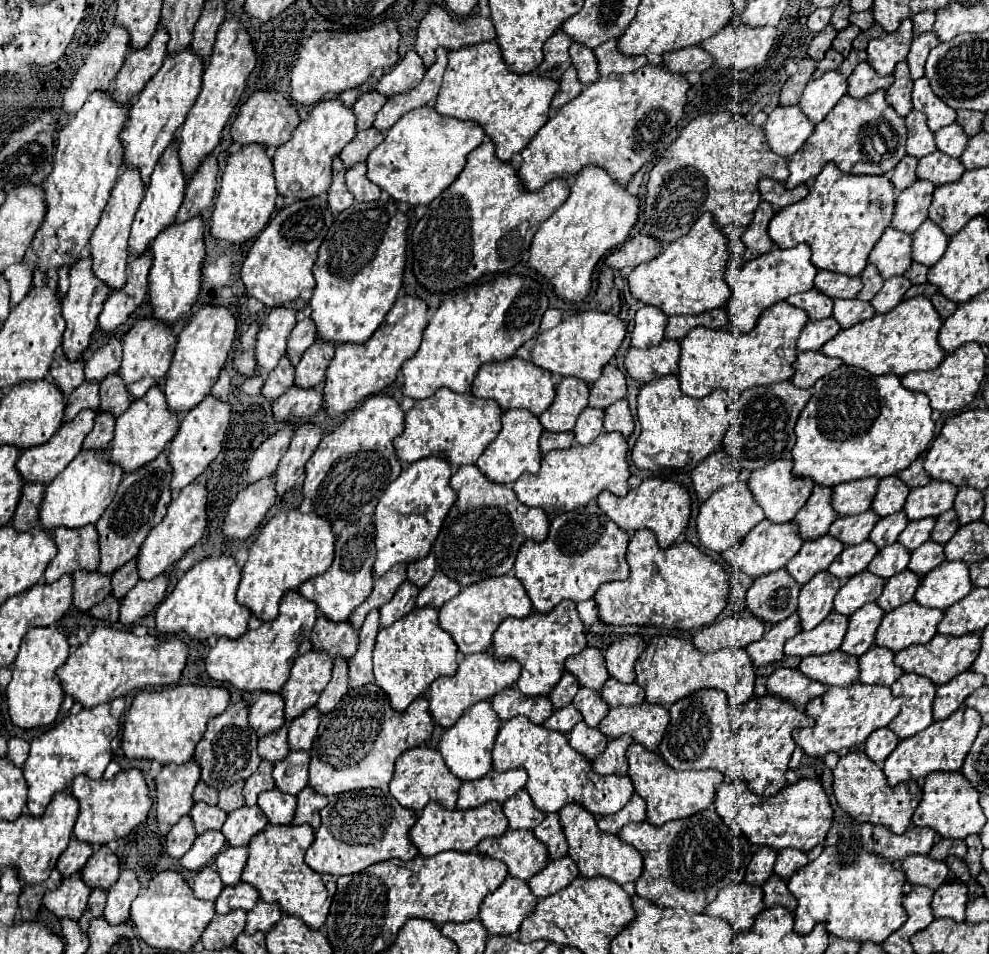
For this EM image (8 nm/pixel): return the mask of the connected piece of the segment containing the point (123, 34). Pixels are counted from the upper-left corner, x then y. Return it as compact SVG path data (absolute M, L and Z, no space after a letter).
M113 25L113 27L109 29L107 37L91 49L85 65L79 69L79 73L77 73L75 79L73 79L73 83L69 85L69 89L67 89L65 97L63 97L63 109L65 109L69 115L73 115L73 113L79 111L79 107L87 101L87 97L89 97L95 89L105 89L105 91L111 89L113 79L117 77L117 73L119 73L119 69L121 69L121 65L123 65L125 53L127 53L129 49L131 49L129 31L127 31L125 27L121 27L121 25Z

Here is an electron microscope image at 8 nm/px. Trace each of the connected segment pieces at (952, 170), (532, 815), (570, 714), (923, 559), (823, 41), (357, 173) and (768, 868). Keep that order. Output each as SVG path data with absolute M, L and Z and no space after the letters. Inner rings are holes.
M935 151L935 153L919 159L917 171L919 171L917 173L919 179L927 179L935 185L943 185L943 183L951 183L957 177L961 177L965 167L959 163L959 159L949 157L947 153Z
M525 789L517 791L517 795L503 803L503 813L509 819L511 829L533 829L537 823L541 823L541 819L545 819L545 813L533 805Z
M569 703L561 709L555 709L553 715L543 723L543 727L553 729L553 731L561 731L561 733L569 733L573 729L573 725L579 721L581 721L581 713L575 709L573 703Z
M929 539L929 541L925 541L921 547L917 547L911 553L911 563L907 565L907 569L913 569L913 573L917 573L917 575L923 577L931 569L935 569L941 561L945 561L943 545Z
M827 25L827 27L825 27L821 33L817 33L815 39L811 41L807 55L809 55L811 59L815 59L815 61L821 61L823 55L831 49L831 41L835 39L835 35L837 35L837 29L833 29L833 25Z
M365 161L355 163L347 171L345 179L347 179L347 189L353 193L353 197L357 201L375 201L375 199L379 199L381 189L367 179L367 163Z
M759 847L747 867L745 881L753 885L763 885L769 875L773 875L773 865L777 859L777 851L771 847Z

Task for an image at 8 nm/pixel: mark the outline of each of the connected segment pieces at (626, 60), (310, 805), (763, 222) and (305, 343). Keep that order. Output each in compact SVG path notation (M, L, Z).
M619 37L609 39L601 47L595 49L601 75L609 75L609 73L631 73L631 71L637 71L639 67L647 65L647 57L645 55L641 55L641 57L623 55L619 51L617 43L619 43Z
M305 787L305 789L301 791L301 795L297 795L297 799L299 799L299 805L297 805L293 823L295 823L295 825L307 823L307 825L311 825L313 829L317 829L319 823L321 823L319 811L325 807L327 797L321 795L321 793L317 793L317 791L313 791L311 787Z
M765 201L759 203L751 225L747 227L747 231L745 231L743 237L741 237L741 241L743 241L745 247L747 247L745 257L743 257L745 261L755 259L755 257L759 257L759 255L763 255L763 253L769 253L769 251L773 249L773 239L769 237L769 231L767 231L773 213L775 213L775 211L773 211L773 207L771 207L769 203L765 203Z
M307 317L307 319L301 319L301 321L295 325L293 333L289 335L287 355L289 355L289 359L291 359L293 365L299 363L303 351L305 351L307 347L311 347L311 345L315 343L315 339L317 339L317 331L315 331L313 321L311 321L309 317Z

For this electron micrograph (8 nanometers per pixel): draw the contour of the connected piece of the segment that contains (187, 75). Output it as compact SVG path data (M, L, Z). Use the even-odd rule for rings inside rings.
M191 47L177 51L175 55L167 55L163 67L147 81L145 89L133 101L131 107L133 115L129 115L129 125L125 125L121 139L125 145L125 163L141 171L143 183L149 183L149 175L153 173L157 159L175 139L177 129L183 125L187 111L195 103L201 91L203 71L205 71L203 59Z

